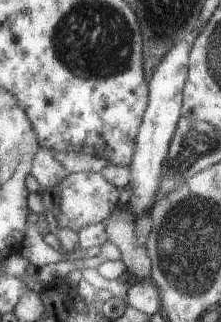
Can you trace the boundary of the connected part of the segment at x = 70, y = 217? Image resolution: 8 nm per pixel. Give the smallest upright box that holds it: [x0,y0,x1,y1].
[57,172,120,232]

